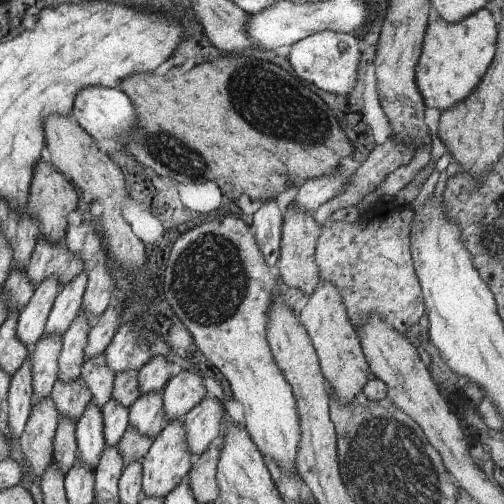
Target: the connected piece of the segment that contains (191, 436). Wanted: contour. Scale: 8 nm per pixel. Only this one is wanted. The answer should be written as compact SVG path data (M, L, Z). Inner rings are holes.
M206 396L202 402L188 412L183 419L185 432L188 432L188 450L196 457L202 454L208 446L213 443L222 432L222 416L224 416L224 403L216 397Z

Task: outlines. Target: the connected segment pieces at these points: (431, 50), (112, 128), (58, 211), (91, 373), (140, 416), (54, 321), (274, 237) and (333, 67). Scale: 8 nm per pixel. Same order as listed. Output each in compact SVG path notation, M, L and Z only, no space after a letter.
M480 8L460 22L446 22L440 16L427 25L415 81L428 108L440 112L464 100L482 80L497 52L496 22L487 8Z
M86 86L76 92L75 106L71 114L94 140L114 140L122 148L128 144L128 138L138 122L135 105L127 93L104 86Z
M44 162L36 164L35 175L32 178L32 190L27 204L30 218L38 220L40 224L40 236L46 238L50 244L58 244L64 238L66 230L66 218L70 212L76 210L78 206L78 194L71 183L62 172L56 171L54 166Z
M105 352L85 359L80 368L80 376L92 394L92 402L102 408L110 399L116 378L116 374L106 364Z
M162 393L142 394L129 407L129 426L152 439L160 434L167 422Z
M84 268L74 280L70 280L62 287L45 324L46 336L63 336L70 324L74 322L74 318L81 311L87 280L88 276Z
M276 199L262 201L260 208L249 219L254 228L256 242L264 254L264 260L268 262L268 266L275 267L281 253L283 226L282 212L276 205Z
M334 30L314 32L292 44L288 52L288 60L294 72L304 82L318 86L324 92L346 96L356 86L356 72L358 72L358 60L360 60L358 40L351 33L334 32Z

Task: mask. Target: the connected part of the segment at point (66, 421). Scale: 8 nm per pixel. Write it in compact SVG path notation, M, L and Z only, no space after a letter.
M61 416L54 436L53 460L56 460L60 472L66 475L78 459L76 440L77 421Z

